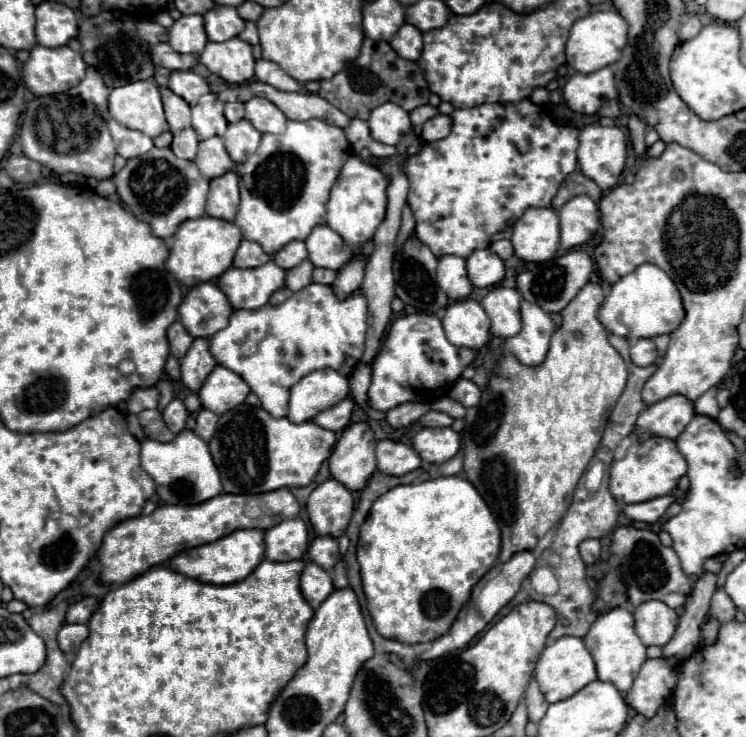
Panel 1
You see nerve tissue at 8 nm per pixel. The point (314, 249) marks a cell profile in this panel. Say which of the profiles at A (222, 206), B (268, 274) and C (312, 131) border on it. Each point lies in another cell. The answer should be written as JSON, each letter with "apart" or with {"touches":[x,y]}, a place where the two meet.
{"A":"apart","B":"apart","C":{"touches":[314,228]}}

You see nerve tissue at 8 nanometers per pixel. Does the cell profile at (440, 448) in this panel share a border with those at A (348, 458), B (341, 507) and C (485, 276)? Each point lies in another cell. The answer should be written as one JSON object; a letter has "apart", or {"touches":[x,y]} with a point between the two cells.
{"A":"apart","B":"apart","C":"apart"}

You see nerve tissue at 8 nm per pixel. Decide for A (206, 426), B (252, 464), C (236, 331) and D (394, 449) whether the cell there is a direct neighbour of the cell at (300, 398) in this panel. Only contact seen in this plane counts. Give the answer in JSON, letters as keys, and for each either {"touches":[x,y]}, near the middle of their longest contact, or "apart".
{"A":"apart","B":{"touches":[296,422]},"C":{"touches":[308,374]},"D":"apart"}

